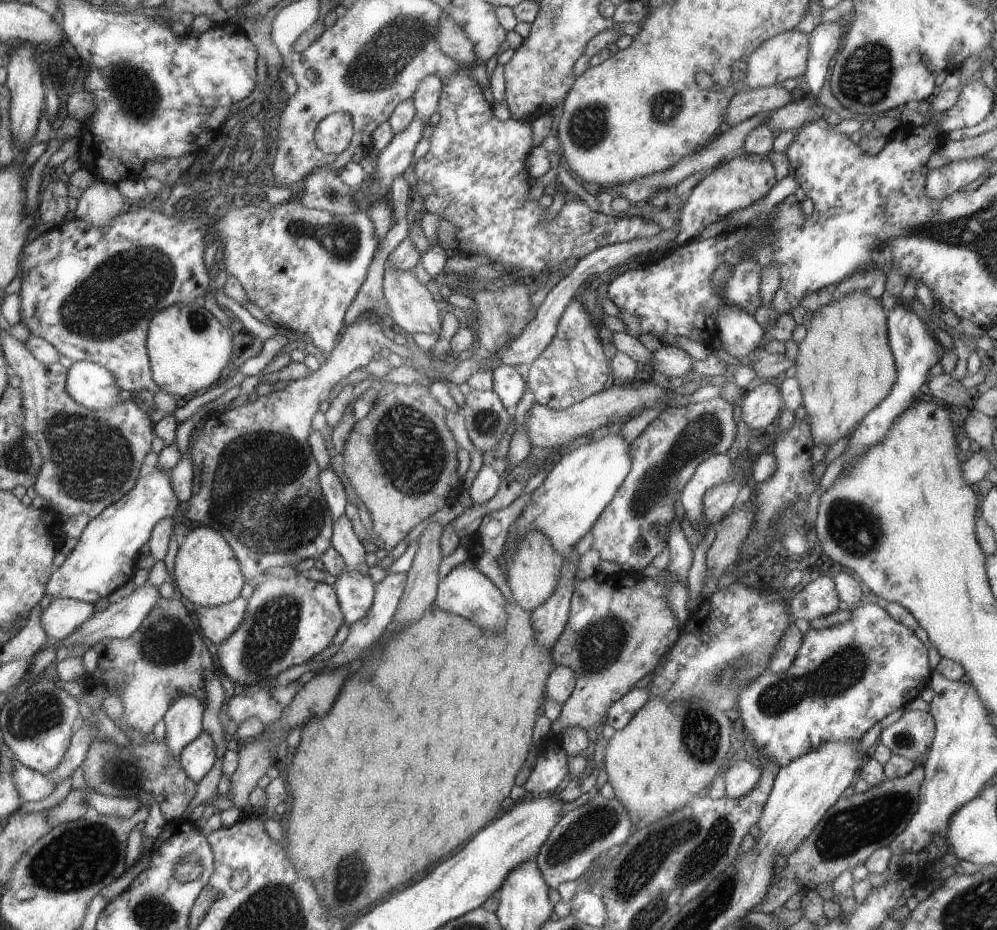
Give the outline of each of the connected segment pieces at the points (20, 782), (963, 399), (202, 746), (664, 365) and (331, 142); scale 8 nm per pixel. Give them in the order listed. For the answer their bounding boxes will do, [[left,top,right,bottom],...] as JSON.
[[14,761,56,802],[927,373,976,408],[179,732,216,782],[651,345,694,376],[315,112,354,154]]

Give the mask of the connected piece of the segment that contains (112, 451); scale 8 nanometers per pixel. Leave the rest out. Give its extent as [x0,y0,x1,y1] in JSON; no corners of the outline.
[2,320,154,519]

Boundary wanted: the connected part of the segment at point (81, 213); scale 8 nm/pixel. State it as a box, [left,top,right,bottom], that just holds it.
[73,178,124,228]

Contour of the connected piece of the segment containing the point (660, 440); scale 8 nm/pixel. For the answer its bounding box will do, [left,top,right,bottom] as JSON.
[591,397,737,574]

